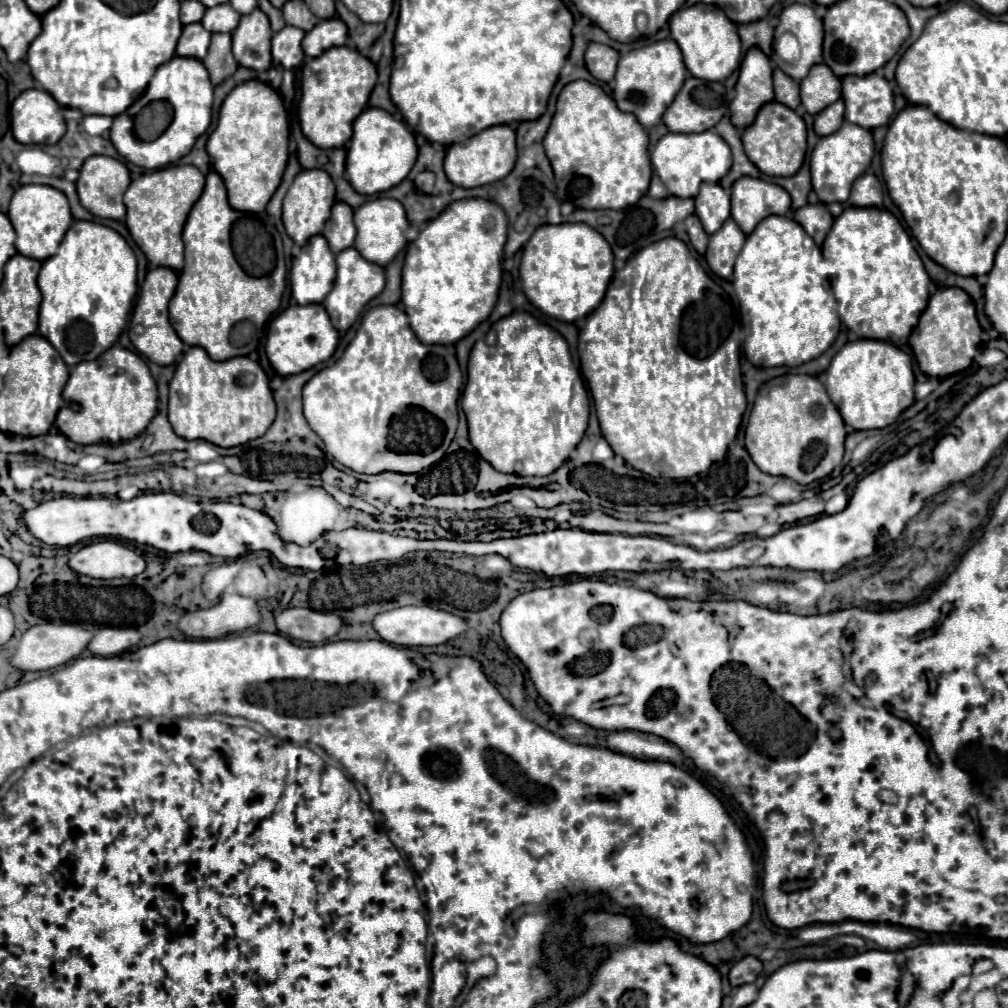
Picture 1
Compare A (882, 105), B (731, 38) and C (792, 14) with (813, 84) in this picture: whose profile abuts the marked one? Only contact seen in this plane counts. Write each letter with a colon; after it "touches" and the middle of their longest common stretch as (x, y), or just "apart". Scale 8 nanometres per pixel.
A: touches (840, 87)
B: apart
C: touches (808, 71)

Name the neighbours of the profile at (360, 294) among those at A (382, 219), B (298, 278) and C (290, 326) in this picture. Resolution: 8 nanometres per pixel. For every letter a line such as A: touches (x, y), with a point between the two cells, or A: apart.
A: touches (365, 259)
B: touches (334, 278)
C: touches (330, 319)

